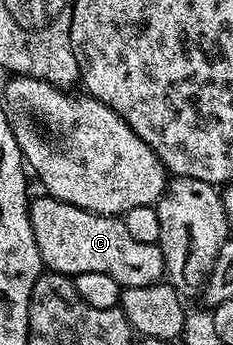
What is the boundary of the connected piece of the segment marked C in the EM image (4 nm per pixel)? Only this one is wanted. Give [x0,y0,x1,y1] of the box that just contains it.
[28,193,165,288]

